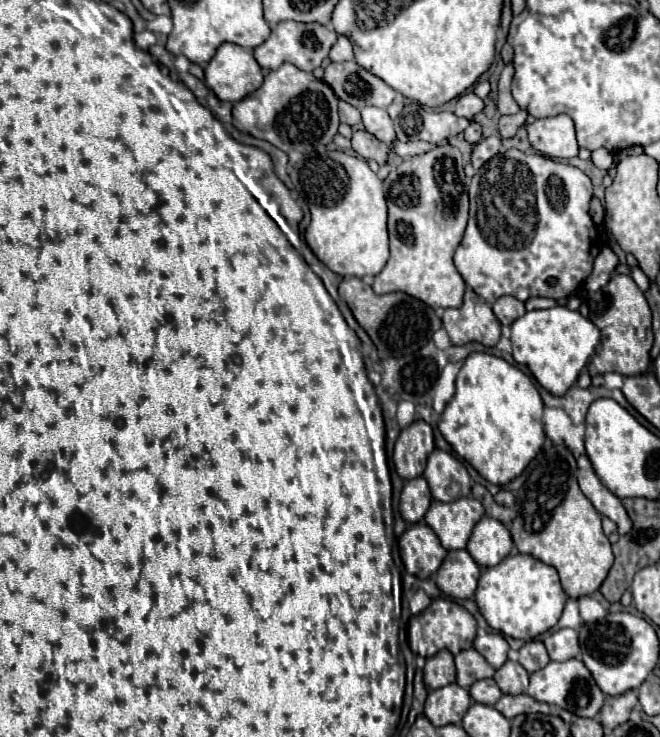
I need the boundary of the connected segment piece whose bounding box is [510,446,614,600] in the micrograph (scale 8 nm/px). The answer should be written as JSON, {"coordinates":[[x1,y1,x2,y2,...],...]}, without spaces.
{"coordinates":[[544,448,532,466,524,486,516,492,518,516,510,526,514,546,518,552,556,568,568,598,578,600,590,596,600,590,614,562,608,536,602,530,602,518,592,502,580,492,576,482,576,460,566,448]]}

